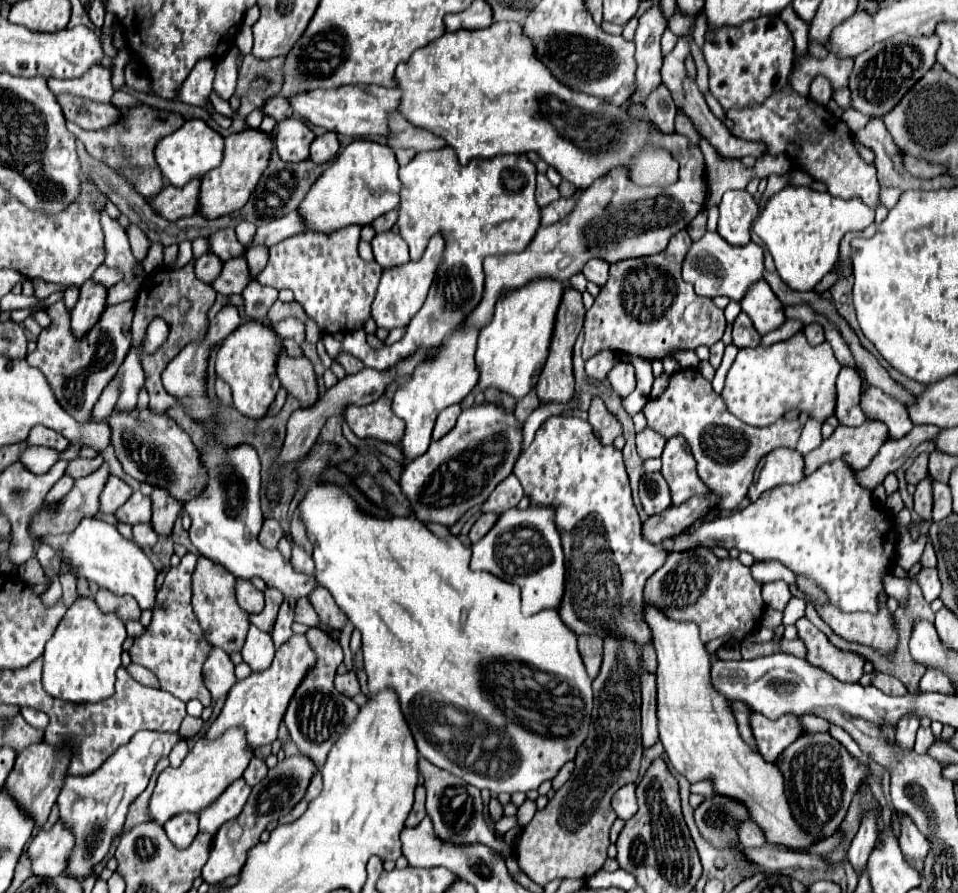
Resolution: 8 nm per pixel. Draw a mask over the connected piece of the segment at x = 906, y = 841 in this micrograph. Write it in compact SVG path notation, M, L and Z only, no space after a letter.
M894 811L894 817L900 823L900 849L902 849L902 855L908 861L922 859L928 853L930 843L924 839L924 835L918 831L918 827L914 825L914 821L908 815L904 815L900 811Z

